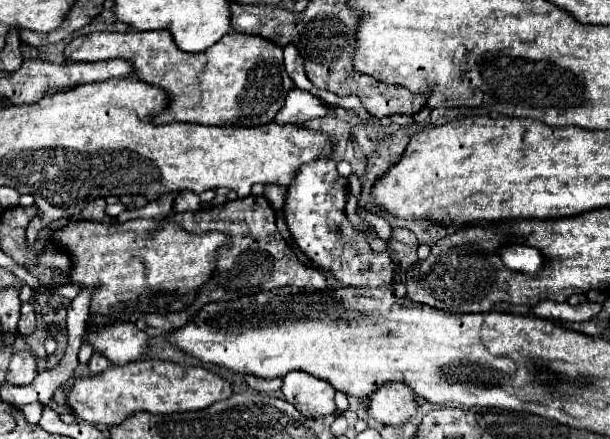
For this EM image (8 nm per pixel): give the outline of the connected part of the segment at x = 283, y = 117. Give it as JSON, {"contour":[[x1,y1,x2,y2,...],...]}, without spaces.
{"contour":[[293,88,291,94,287,94,287,102,275,116,275,122,279,124,305,124,313,118,323,118,327,114,329,106,309,90]]}

